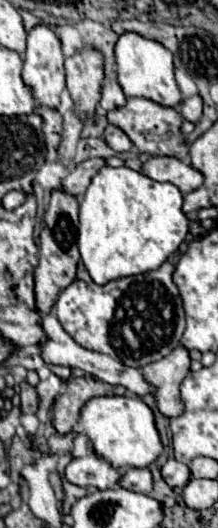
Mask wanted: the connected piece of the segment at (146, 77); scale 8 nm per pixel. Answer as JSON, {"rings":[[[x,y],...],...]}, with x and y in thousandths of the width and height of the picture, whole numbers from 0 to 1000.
{"rings":[[[569,63],[532,81],[532,119],[541,119],[541,157],[578,184],[661,184],[752,203],[817,203],[835,172],[798,150],[789,100],[716,78],[661,74],[624,63]]]}

